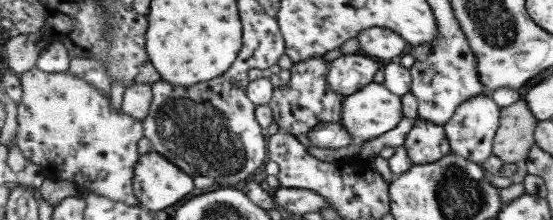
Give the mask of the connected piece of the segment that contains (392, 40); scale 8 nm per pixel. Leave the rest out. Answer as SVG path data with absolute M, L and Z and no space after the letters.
M372 27L360 33L361 53L381 60L398 60L410 52L410 44L393 30Z

